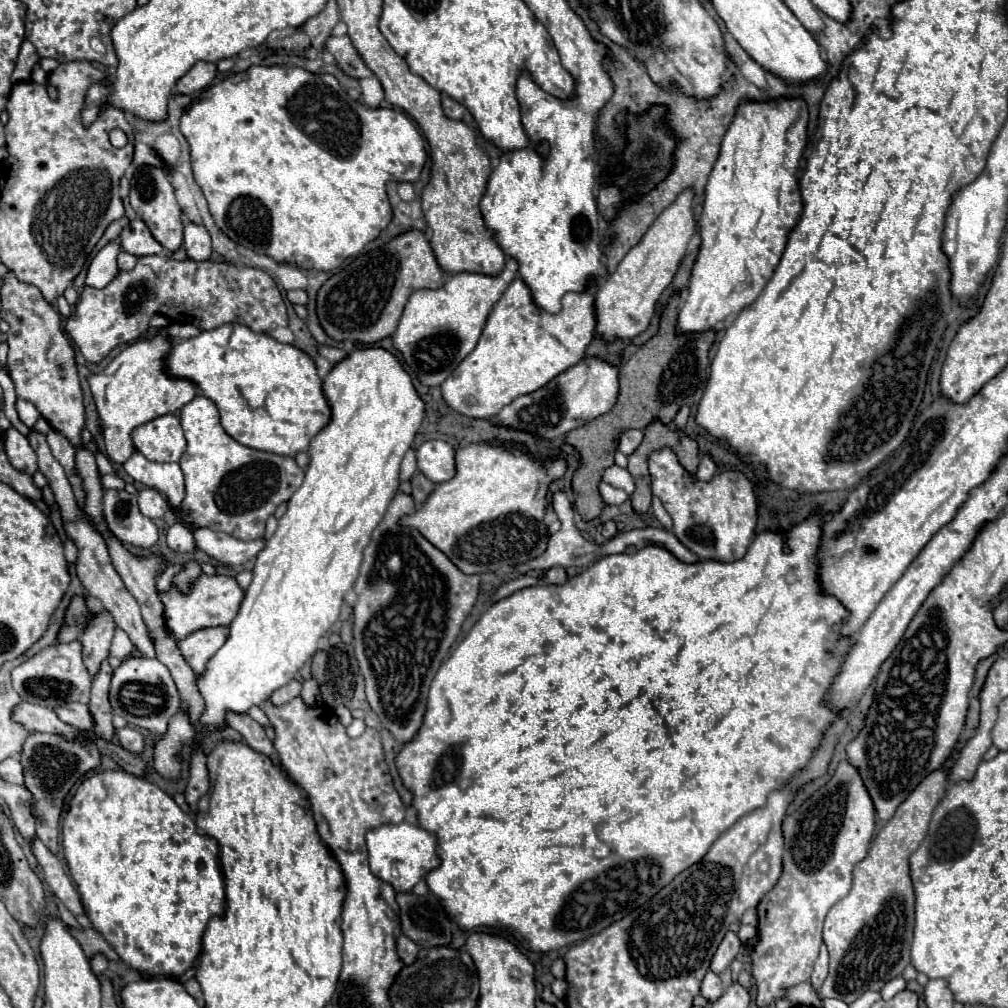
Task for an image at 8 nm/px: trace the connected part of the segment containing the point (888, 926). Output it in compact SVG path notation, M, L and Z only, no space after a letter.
M935 770L921 782L921 786L917 786L917 790L913 790L913 794L909 794L909 798L897 808L893 818L877 832L867 856L855 864L851 892L827 912L823 942L829 950L829 974L819 990L823 998L837 998L851 1004L867 990L879 992L889 980L901 976L901 972L909 964L909 942L913 942L913 884L909 882L909 856L923 842L931 814L943 798L945 788L947 772Z

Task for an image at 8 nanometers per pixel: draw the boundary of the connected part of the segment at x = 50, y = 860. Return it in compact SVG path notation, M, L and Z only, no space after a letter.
M33 838L33 842L31 842L31 852L33 852L33 856L37 858L39 866L43 868L45 882L51 886L51 890L55 892L55 896L67 906L67 910L73 912L75 916L85 914L85 910L83 910L83 906L81 906L81 898L79 898L73 882L71 882L69 876L65 874L59 858L57 858L53 852L49 852L39 838Z

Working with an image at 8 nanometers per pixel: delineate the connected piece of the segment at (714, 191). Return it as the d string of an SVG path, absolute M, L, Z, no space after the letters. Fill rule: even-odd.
M801 98L749 102L749 106L741 106L741 110L737 110L737 118L723 138L721 158L717 160L717 166L713 166L713 174L709 176L705 188L701 216L697 222L701 246L689 280L689 294L677 318L677 330L681 334L707 332L715 328L717 322L739 314L743 308L755 302L755 298L773 276L773 270L785 250L787 236L797 226L803 210L797 168L805 148L805 138L807 104Z

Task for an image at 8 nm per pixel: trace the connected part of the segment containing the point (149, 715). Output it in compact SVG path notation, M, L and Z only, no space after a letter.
M131 656L123 660L123 664L113 672L109 702L111 702L113 714L119 714L129 724L145 728L153 734L163 734L167 730L169 718L177 712L181 698L165 664L161 664L157 658L143 658L143 656L133 658Z

